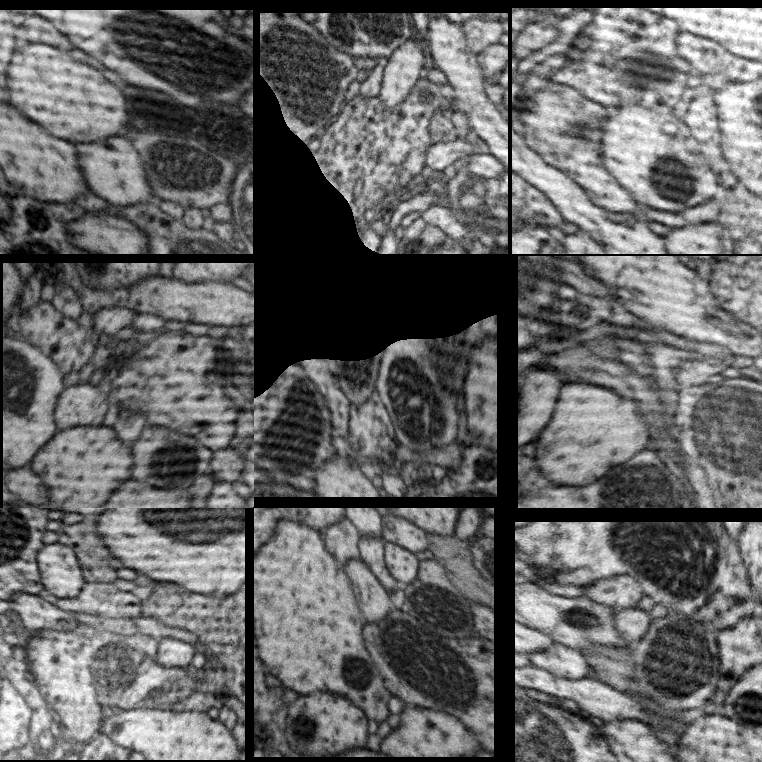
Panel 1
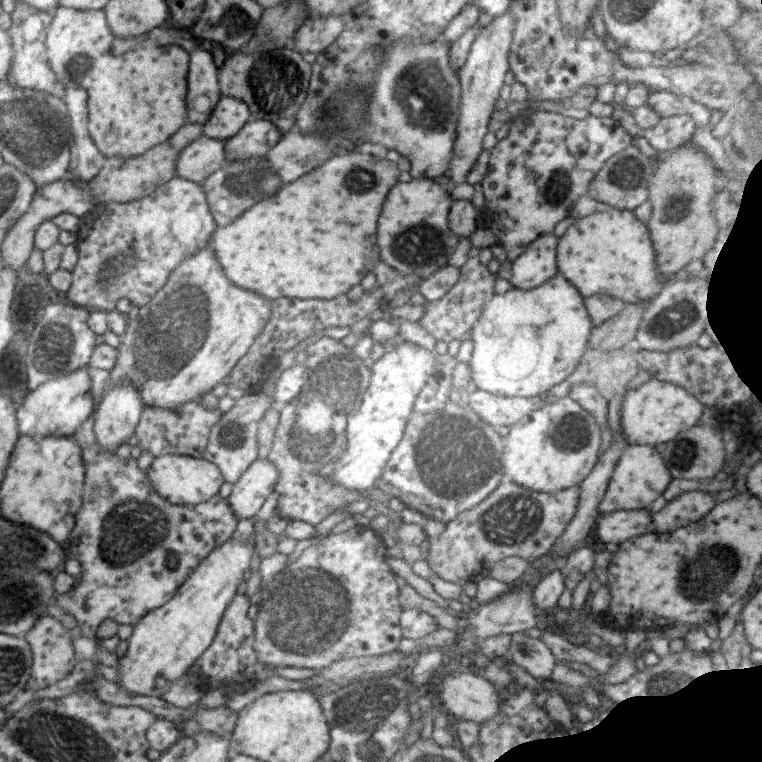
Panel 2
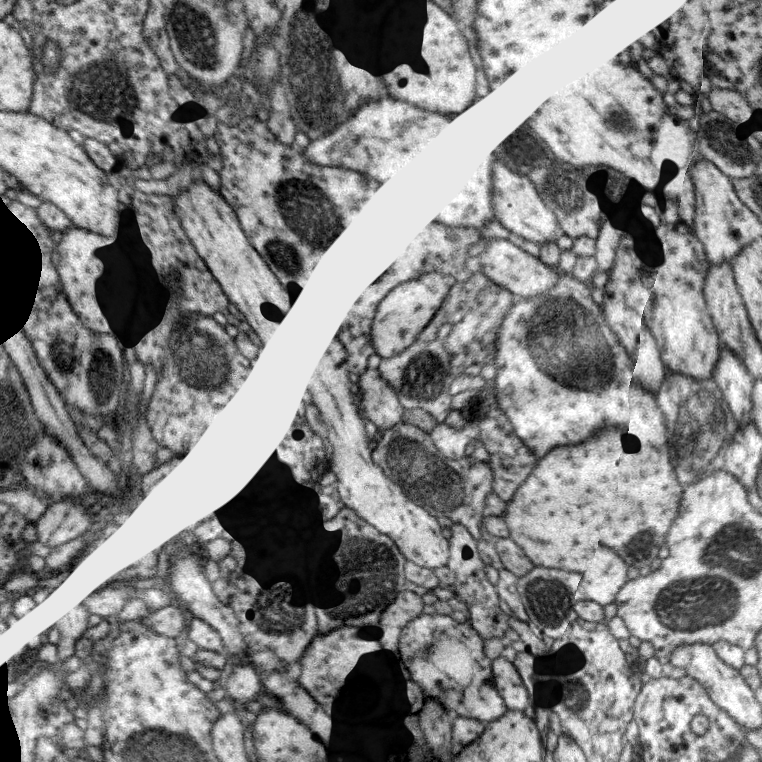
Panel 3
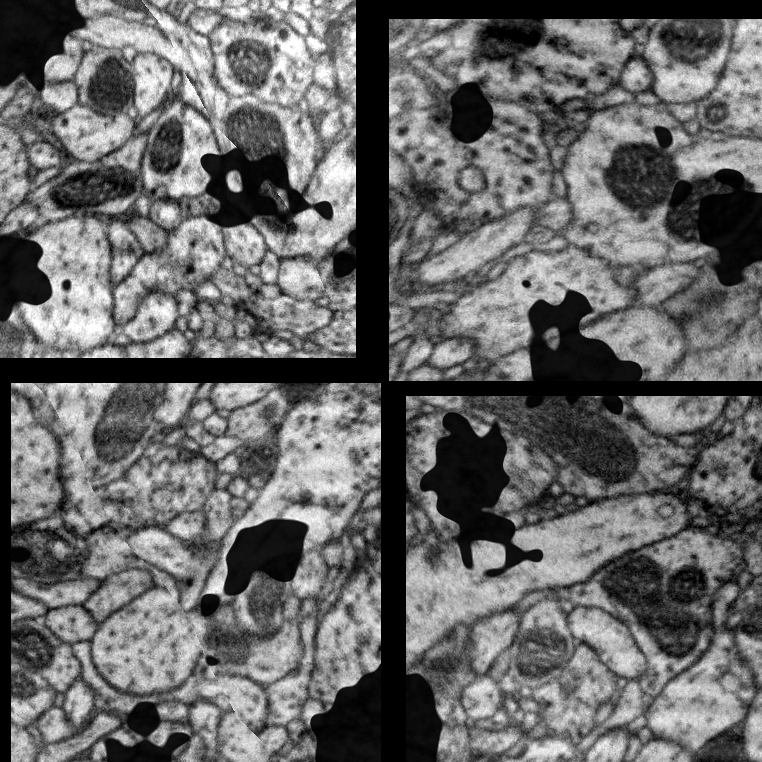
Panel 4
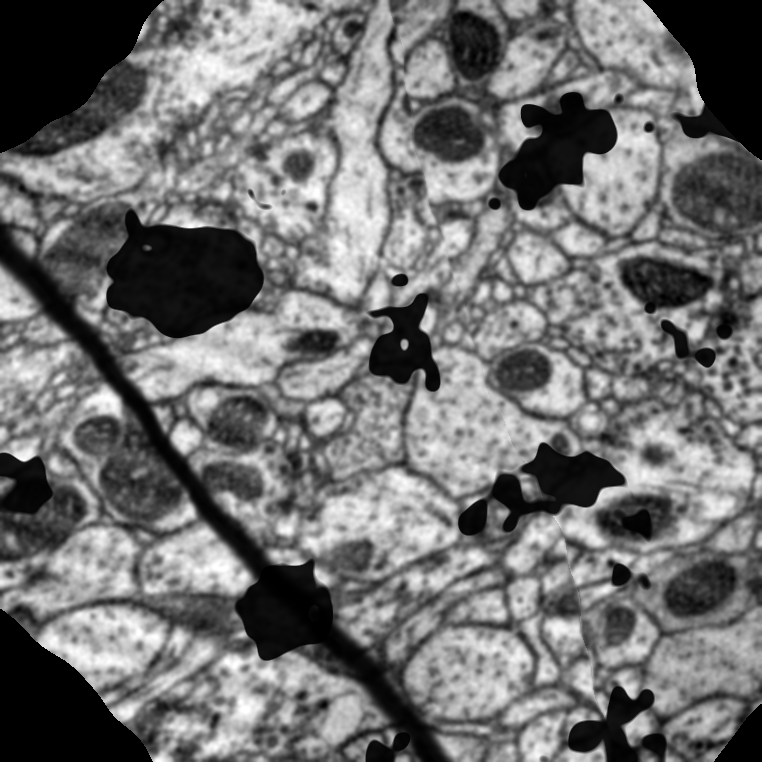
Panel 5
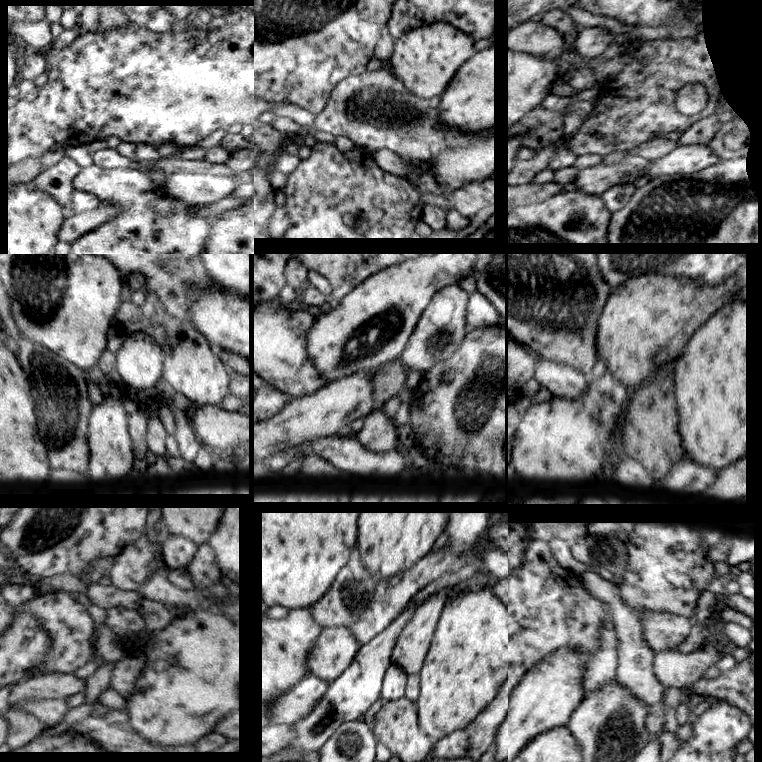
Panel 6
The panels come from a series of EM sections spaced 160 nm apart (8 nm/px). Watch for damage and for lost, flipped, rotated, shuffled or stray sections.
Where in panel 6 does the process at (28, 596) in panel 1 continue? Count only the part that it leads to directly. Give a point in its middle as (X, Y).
(336, 405)

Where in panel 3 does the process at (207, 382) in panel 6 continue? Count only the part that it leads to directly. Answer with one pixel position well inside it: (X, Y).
(408, 603)

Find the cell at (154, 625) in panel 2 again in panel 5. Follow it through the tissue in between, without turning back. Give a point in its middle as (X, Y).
(243, 347)

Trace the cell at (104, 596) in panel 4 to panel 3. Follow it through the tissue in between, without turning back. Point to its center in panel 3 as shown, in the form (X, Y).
(722, 295)

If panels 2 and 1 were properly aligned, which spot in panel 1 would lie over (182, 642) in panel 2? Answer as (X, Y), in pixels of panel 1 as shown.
(694, 324)

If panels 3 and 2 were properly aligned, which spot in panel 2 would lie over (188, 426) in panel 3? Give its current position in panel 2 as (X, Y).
(377, 605)

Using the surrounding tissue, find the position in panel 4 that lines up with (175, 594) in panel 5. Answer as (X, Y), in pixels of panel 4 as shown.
(722, 725)

